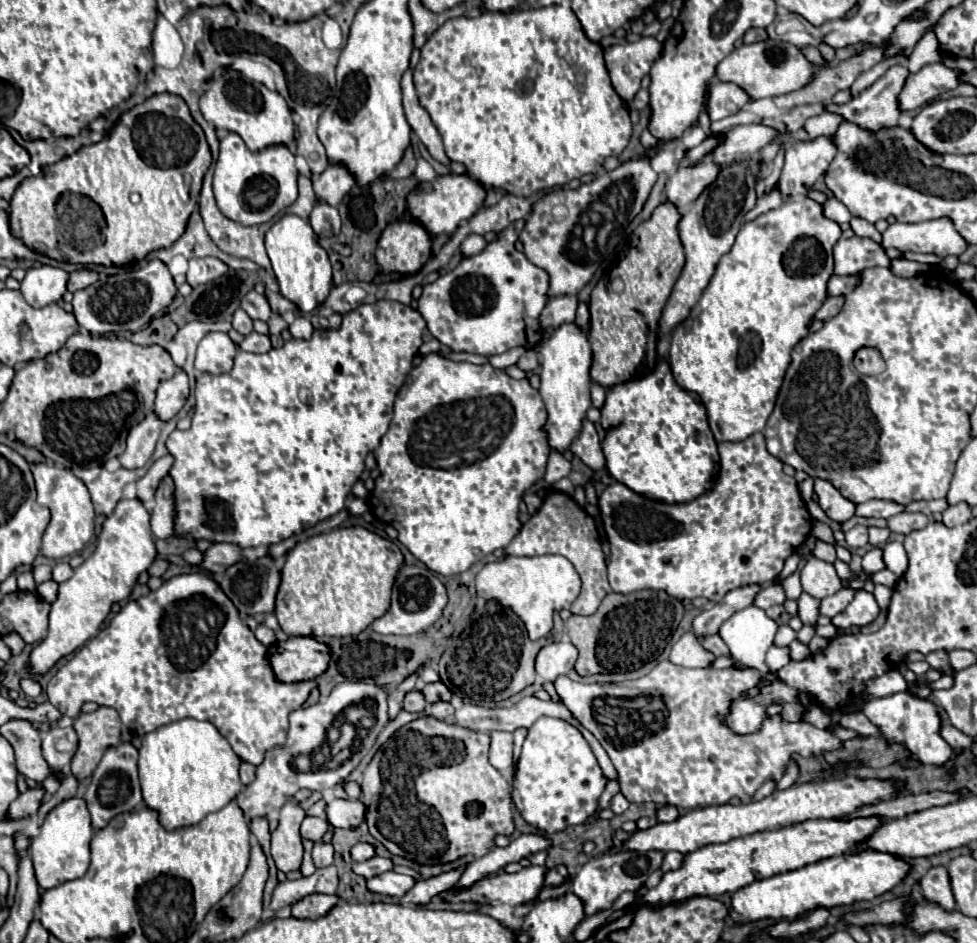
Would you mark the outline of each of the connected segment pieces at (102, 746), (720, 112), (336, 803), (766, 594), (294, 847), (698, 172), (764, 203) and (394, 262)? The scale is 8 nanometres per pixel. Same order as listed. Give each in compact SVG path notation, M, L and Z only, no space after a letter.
M100 706L90 714L80 714L74 720L78 734L78 750L72 758L72 776L82 780L88 778L98 766L106 748L120 744L120 716L114 708Z
M714 80L710 86L710 102L708 102L710 120L720 120L730 114L736 114L748 100L750 96L742 92L742 88L738 88L736 84Z
M336 798L326 806L328 822L336 828L356 828L364 822L366 806L360 800Z
M770 584L770 586L762 588L762 592L758 592L758 596L754 598L754 606L762 608L762 610L768 610L770 606L774 606L774 604L782 604L784 600L786 600L786 596L784 596L784 588L782 588L782 586L774 586L774 584Z
M288 800L280 808L278 828L272 832L272 858L276 868L282 872L298 870L302 862L302 838L300 838L300 822L304 820L306 812L300 808L298 802Z
M702 160L694 168L678 168L676 174L666 184L666 198L682 212L686 214L696 198L708 188L722 170L720 164L714 164L714 160Z
M778 184L772 188L772 192L764 192L764 194L760 194L758 196L758 200L756 200L756 206L750 210L750 212L746 212L746 220L754 220L754 218L758 218L760 214L764 214L764 212L768 212L768 210L772 210L772 208L778 208L778 206L782 206L784 204L784 200L782 200L782 192L778 192Z
M396 220L396 222L392 222L392 224L386 226L386 230L382 232L382 238L380 238L378 246L384 252L376 252L376 260L378 260L378 264L382 266L384 272L414 274L414 272L418 272L422 268L422 264L432 254L432 236L416 220Z

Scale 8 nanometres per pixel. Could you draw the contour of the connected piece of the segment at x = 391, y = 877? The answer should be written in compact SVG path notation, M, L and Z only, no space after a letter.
M384 872L384 874L378 874L368 880L368 890L402 898L414 884L416 884L416 880L412 876L398 874L398 872Z

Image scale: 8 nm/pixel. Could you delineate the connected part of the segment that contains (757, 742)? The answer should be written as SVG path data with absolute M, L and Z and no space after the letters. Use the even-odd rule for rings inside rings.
M662 660L656 668L650 670L654 678L642 678L638 682L622 682L622 684L582 684L574 682L568 676L560 676L554 680L556 692L562 698L564 706L578 718L578 722L594 734L594 738L608 752L614 768L620 774L620 790L630 802L656 802L660 806L672 804L682 808L702 808L712 804L726 804L730 798L738 798L740 802L750 802L754 792L768 780L780 780L784 774L784 766L788 758L796 752L802 756L818 756L826 750L834 750L842 744L836 736L826 730L818 730L808 722L786 722L782 718L782 704L770 704L766 708L766 720L762 728L754 734L738 736L726 724L726 716L730 714L730 706L734 700L742 696L756 696L762 684L768 684L762 672L754 672L754 668L724 668L716 670L708 668L684 668L676 666L670 660ZM686 684L686 688L678 688L678 700L666 704L668 686Z

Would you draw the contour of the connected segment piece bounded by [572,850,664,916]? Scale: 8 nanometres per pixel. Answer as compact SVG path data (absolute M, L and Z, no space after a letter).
M650 850L650 852L618 852L618 854L602 854L598 858L588 860L572 880L572 892L582 900L586 916L592 916L600 910L610 910L616 898L630 890L638 890L644 886L646 878L662 866L664 852Z

